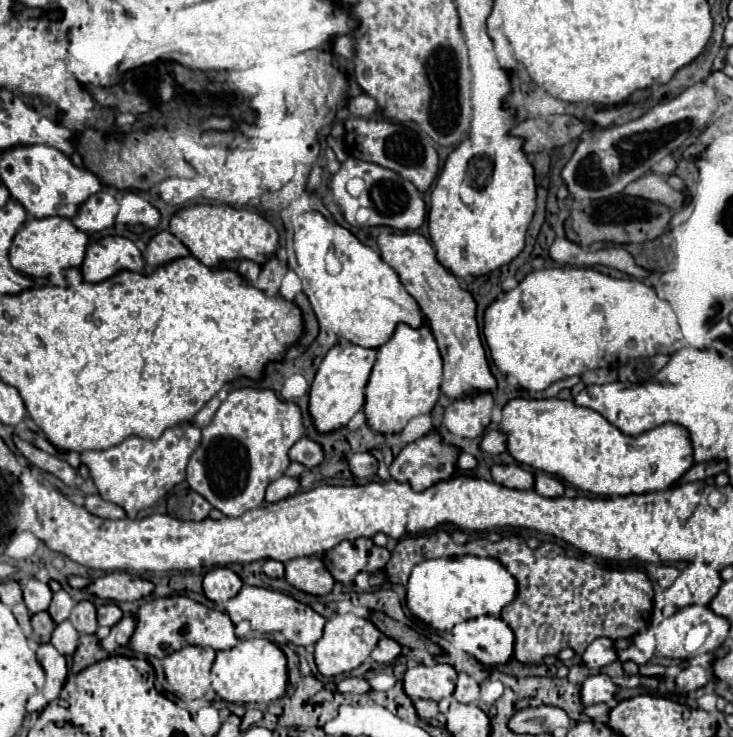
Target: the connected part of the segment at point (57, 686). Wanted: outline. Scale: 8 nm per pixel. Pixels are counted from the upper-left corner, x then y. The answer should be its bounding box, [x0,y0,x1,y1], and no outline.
[28,644,68,712]

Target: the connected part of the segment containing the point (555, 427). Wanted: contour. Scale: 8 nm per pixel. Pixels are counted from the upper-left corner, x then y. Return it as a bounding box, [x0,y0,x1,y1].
[498,398,694,496]

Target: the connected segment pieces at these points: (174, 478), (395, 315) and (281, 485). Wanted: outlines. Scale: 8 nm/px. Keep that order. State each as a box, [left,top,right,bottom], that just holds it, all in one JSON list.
[[80,422,200,518],[294,212,424,350],[266,476,298,502]]

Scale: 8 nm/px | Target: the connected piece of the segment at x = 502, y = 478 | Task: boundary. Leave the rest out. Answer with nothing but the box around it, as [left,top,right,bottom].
[492,464,534,490]

